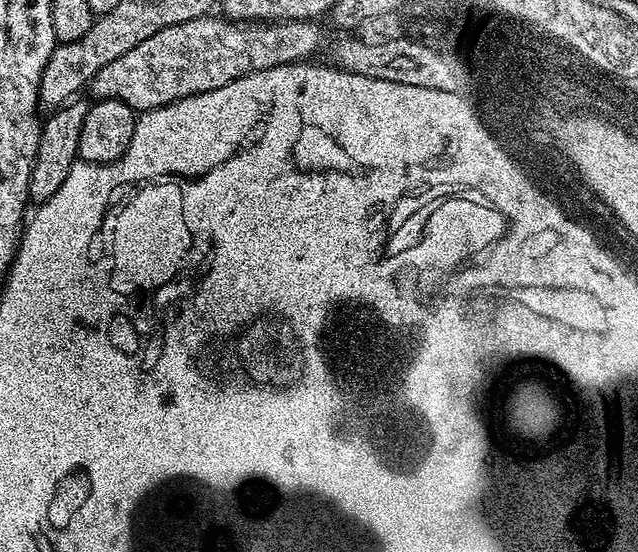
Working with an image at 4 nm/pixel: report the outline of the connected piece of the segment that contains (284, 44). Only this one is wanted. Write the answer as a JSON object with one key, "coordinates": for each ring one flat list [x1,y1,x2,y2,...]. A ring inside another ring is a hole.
{"coordinates":[[209,14,197,20,182,22,178,26,166,26,166,30,158,30,158,34,146,38,146,42,138,42,134,50,126,50,122,58,114,58,114,62,102,66,102,70,94,74,90,85,93,97,96,100,126,102,126,106,130,106,137,114,143,114,149,112,151,108,161,108,182,98,190,98,194,94,206,94,210,90,218,90,251,72,307,61,315,57,312,55,324,44,324,32,316,25,319,23,315,19,237,22,217,16]]}

